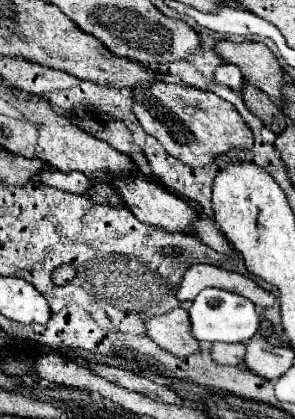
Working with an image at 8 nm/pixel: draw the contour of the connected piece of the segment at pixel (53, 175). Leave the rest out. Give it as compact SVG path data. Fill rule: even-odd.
M44 170L44 174L40 176L42 182L46 182L48 186L54 186L62 192L70 192L70 194L86 194L92 186L92 182L84 176L84 174L64 174L60 170Z

